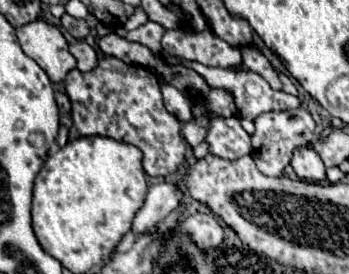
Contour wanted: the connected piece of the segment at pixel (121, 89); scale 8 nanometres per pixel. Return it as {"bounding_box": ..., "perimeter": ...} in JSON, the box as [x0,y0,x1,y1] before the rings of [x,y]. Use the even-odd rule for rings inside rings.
{"bounding_box":[66,57,188,177],"perimeter":[[[102,57],[98,69],[90,73],[70,71],[66,77],[66,93],[72,101],[74,119],[70,137],[106,135],[136,145],[144,153],[144,171],[150,177],[166,177],[184,163],[188,143],[180,135],[182,121],[164,109],[160,79],[146,67],[126,65],[116,57]]]}

